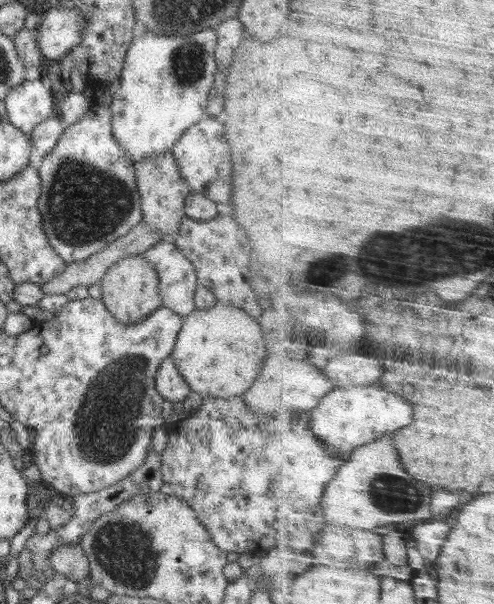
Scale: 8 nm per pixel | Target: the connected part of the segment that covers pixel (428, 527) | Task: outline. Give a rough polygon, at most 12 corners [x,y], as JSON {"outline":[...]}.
{"outline":[[428,521],[407,531],[409,565],[436,563],[452,529]]}

